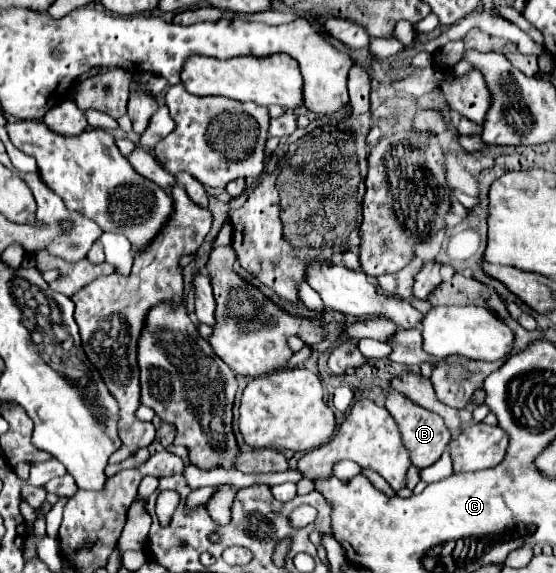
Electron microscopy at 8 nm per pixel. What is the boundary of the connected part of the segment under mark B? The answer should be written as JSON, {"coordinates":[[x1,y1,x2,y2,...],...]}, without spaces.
{"coordinates":[[390,390,388,392,388,398,386,398,386,406,384,406,392,418,396,418,396,424,402,432,402,440,404,440,404,446,410,450,412,454,412,464,418,466,418,468,426,468,426,466,432,466,444,452,444,448,448,446,448,442,452,440,450,436,450,430,446,428,444,420,430,412,430,410,424,410,420,406,416,406,412,400,408,400,404,394,396,392,396,390]]}

